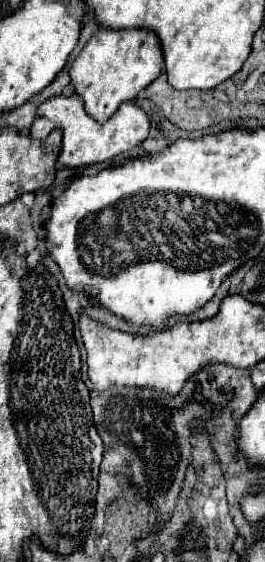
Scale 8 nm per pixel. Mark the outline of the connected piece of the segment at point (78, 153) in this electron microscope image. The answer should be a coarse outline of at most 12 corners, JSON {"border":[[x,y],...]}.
{"border":[[79,94],[37,110],[31,136],[63,132],[59,162],[105,162],[141,144],[149,116],[125,102],[107,122]]}

